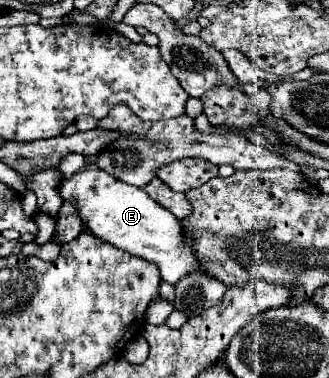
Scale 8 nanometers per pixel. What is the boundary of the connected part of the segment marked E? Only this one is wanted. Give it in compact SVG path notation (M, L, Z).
M84 169L74 173L70 179L62 179L62 199L76 199L80 219L88 223L90 231L108 241L110 245L128 251L140 259L156 263L160 275L168 283L176 283L186 275L200 271L200 259L194 243L184 235L184 225L168 209L156 205L142 189L132 187L102 169Z

